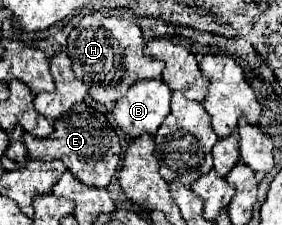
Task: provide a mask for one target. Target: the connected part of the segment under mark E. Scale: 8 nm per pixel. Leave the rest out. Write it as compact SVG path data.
M84 102L74 106L66 116L62 116L58 122L54 122L54 134L50 138L34 138L30 134L24 134L24 144L28 148L28 154L42 162L62 160L66 168L84 184L94 188L106 188L112 180L112 176L118 170L120 164L120 138L116 130L106 126L106 118L100 112L92 112Z

